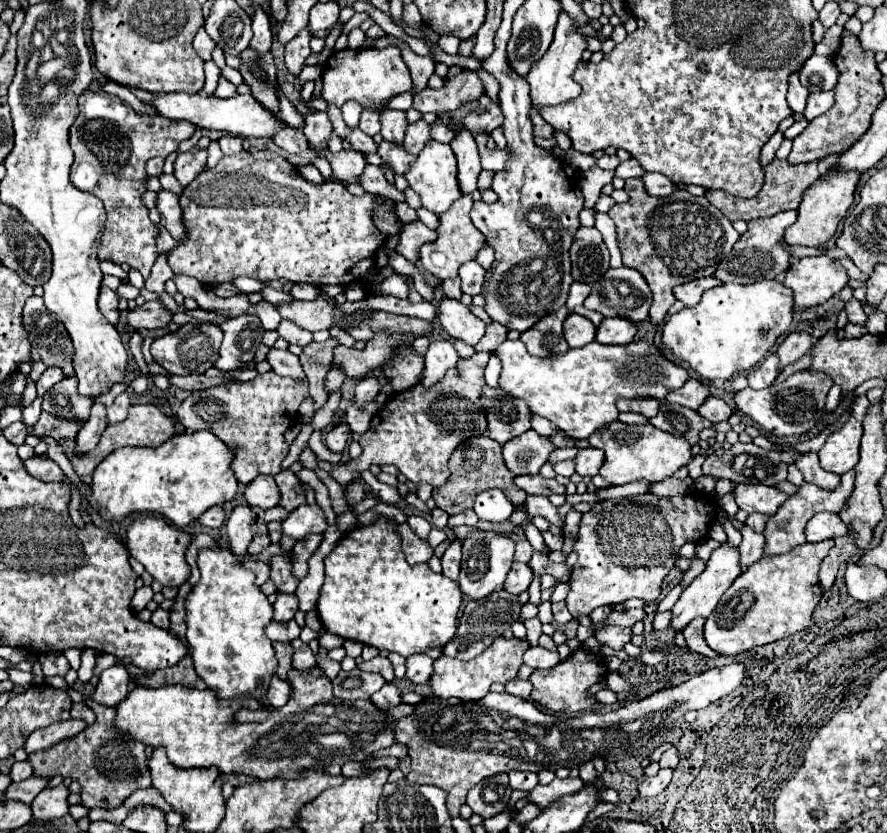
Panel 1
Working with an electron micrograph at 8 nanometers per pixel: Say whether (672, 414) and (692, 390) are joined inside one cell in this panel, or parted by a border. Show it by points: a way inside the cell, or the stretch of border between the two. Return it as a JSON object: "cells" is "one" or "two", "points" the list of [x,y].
{"cells":"two","points":[[664,401],[667,403],[679,404],[688,407],[689,409],[697,410]]}

